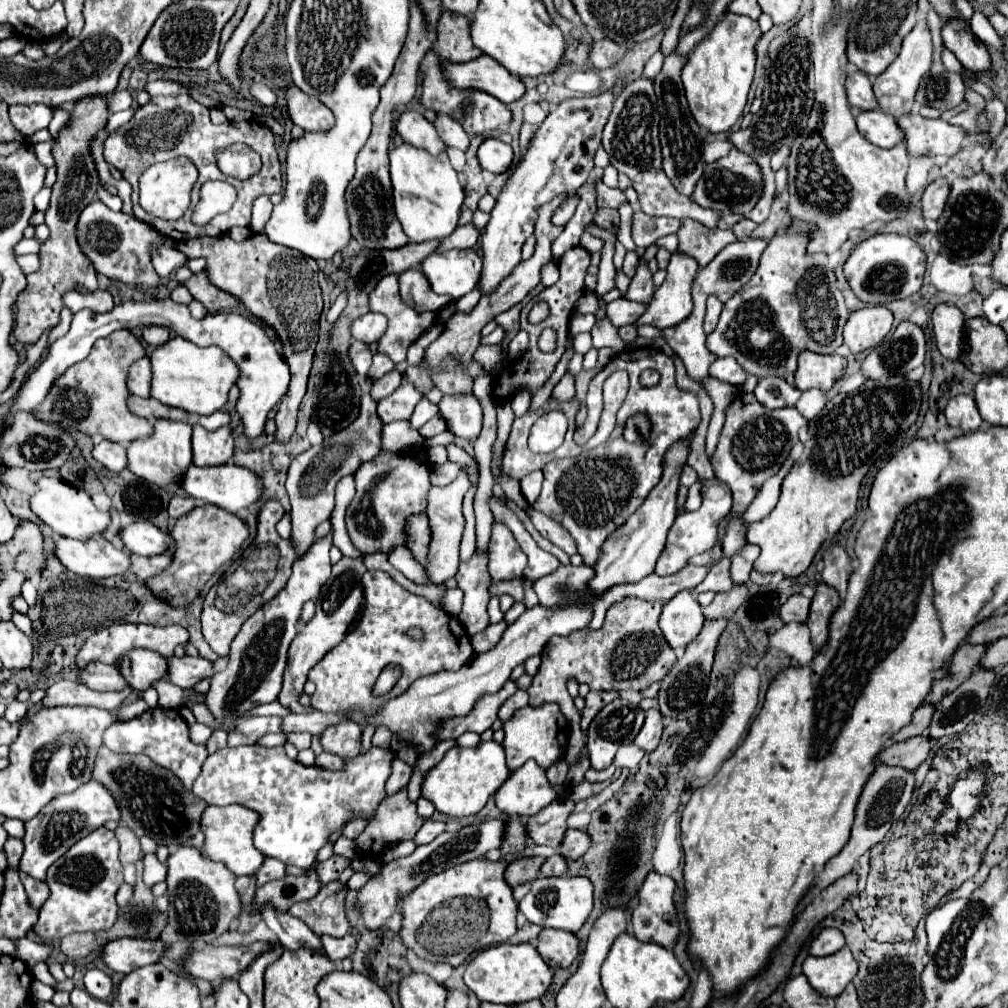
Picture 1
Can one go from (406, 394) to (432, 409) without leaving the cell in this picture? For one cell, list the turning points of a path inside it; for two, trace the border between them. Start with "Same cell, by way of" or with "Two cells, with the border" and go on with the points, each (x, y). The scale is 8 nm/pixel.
Two cells, with the border (409, 421), (409, 419), (412, 417), (412, 414), (414, 413), (414, 408), (416, 407), (416, 404), (418, 404), (418, 402), (423, 397)

